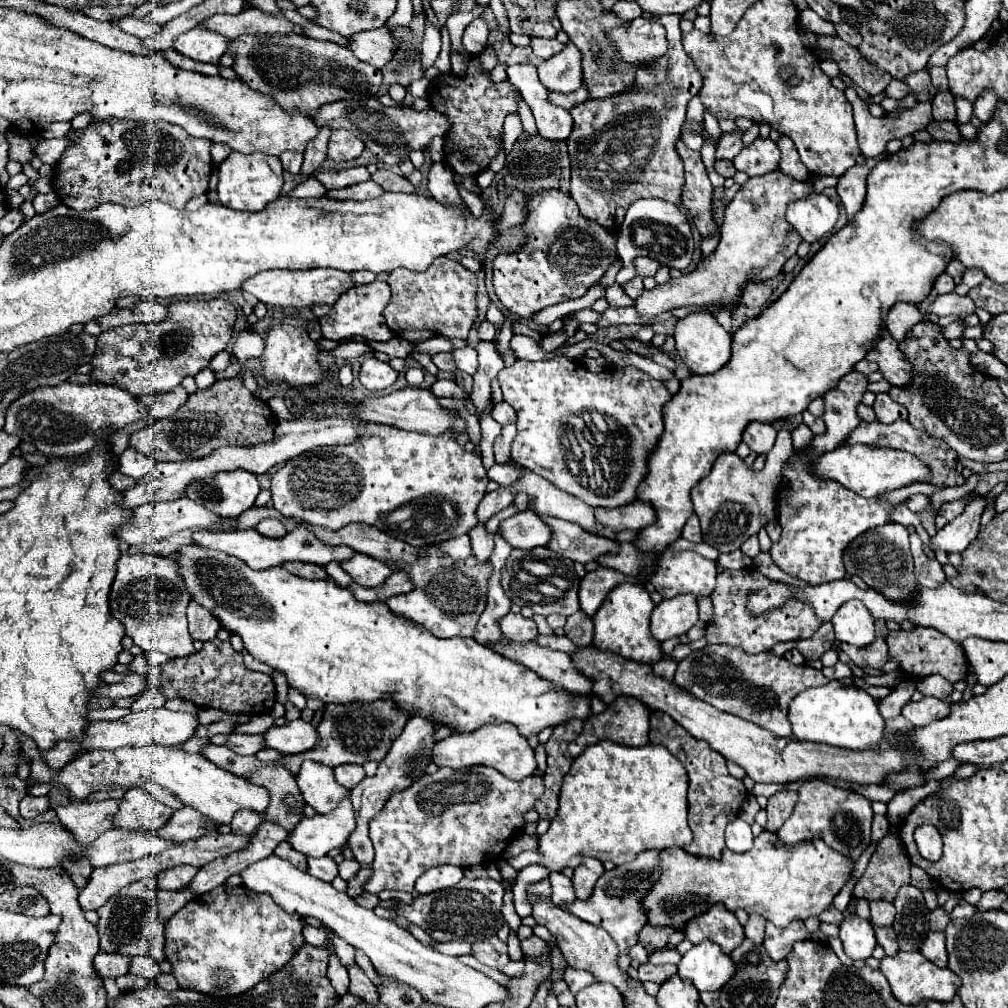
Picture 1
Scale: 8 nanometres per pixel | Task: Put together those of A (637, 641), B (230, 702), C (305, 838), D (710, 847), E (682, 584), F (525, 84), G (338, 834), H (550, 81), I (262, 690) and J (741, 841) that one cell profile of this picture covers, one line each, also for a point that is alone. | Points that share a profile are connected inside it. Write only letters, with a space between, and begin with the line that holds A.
A
B I
C G
D
E
F
H
J

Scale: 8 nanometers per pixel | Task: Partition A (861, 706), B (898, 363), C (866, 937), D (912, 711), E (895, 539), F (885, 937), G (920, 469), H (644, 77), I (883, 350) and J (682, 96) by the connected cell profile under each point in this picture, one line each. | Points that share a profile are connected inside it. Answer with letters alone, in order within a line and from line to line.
A
B I
C
D
E
F
G
H J

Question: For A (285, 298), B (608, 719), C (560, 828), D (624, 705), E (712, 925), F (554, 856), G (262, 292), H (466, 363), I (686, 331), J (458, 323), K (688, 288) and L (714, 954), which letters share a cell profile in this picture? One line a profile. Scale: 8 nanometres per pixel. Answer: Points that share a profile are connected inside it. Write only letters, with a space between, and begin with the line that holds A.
A G
B D
C F
E
H
I
J
K
L

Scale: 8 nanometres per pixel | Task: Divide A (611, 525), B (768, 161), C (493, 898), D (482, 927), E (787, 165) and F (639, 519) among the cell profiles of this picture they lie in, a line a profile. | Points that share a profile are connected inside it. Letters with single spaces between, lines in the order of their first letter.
A F
B
C D
E

